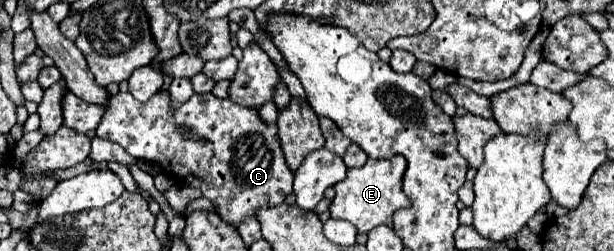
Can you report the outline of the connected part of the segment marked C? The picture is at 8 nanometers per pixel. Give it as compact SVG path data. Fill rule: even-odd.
M166 89L146 103L140 103L130 93L118 93L110 97L96 135L122 145L136 159L158 163L160 171L174 183L202 191L202 197L214 203L214 211L234 227L256 217L264 205L282 205L286 195L292 193L294 173L282 157L276 125L264 123L256 109L240 107L212 93L194 93L178 109L172 107ZM184 129L196 137L186 137Z

